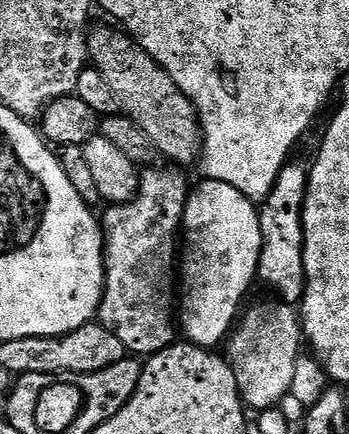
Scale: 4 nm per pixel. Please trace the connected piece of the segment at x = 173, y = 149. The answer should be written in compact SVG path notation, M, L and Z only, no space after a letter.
M93 26L89 30L88 58L91 66L96 67L102 77L106 77L106 85L114 89L117 104L122 108L123 114L133 119L142 133L150 137L157 152L168 158L165 160L176 165L195 164L204 146L196 106L185 97L182 89L178 89L178 85L174 85L170 73L163 71L154 57L143 51L131 35L112 27Z

